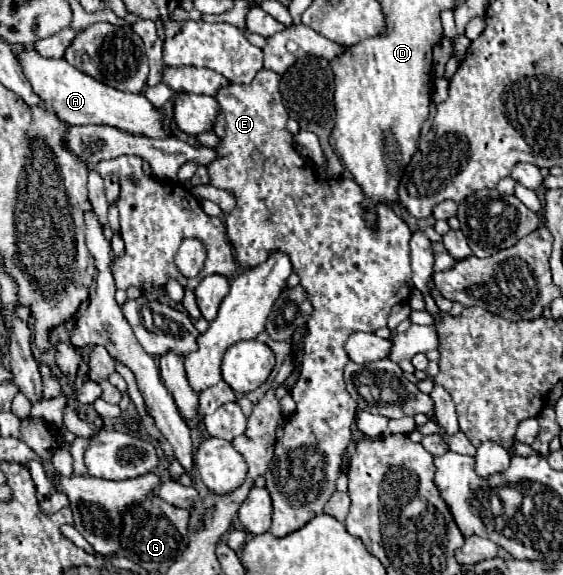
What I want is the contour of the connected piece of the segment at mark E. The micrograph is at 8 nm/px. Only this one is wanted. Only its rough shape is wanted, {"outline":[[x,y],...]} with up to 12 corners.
{"outline":[[279,76],[229,84],[211,184],[237,262],[313,304],[269,534],[323,512],[351,442],[353,332],[413,290],[409,226],[293,148]]}

